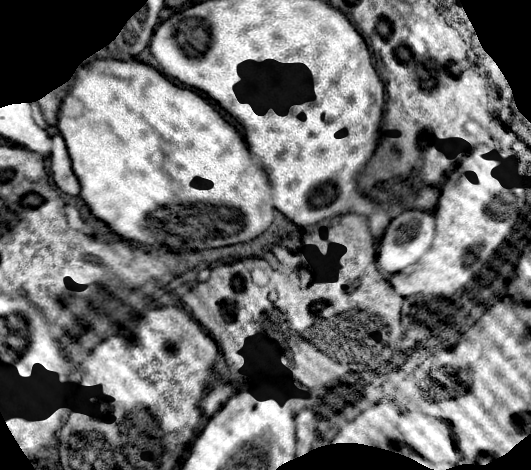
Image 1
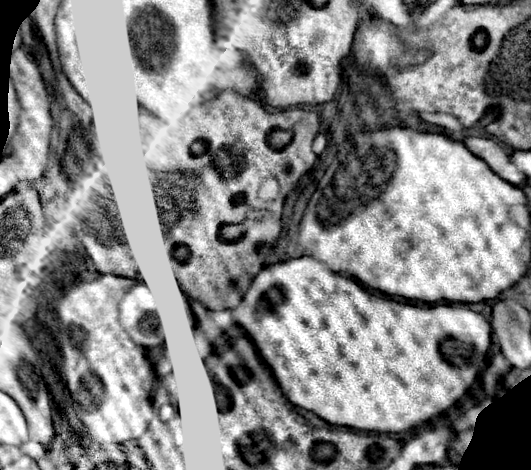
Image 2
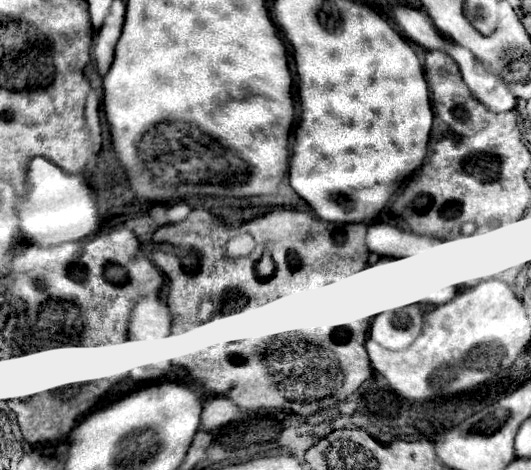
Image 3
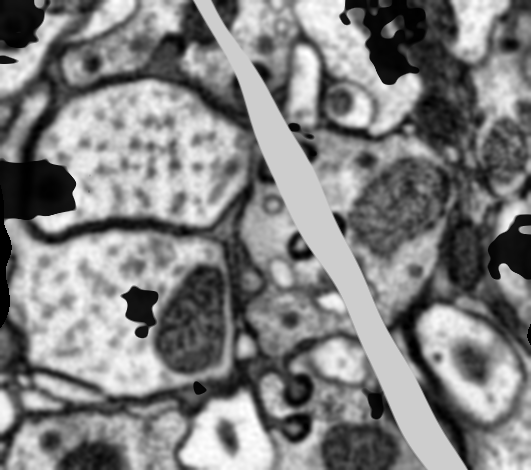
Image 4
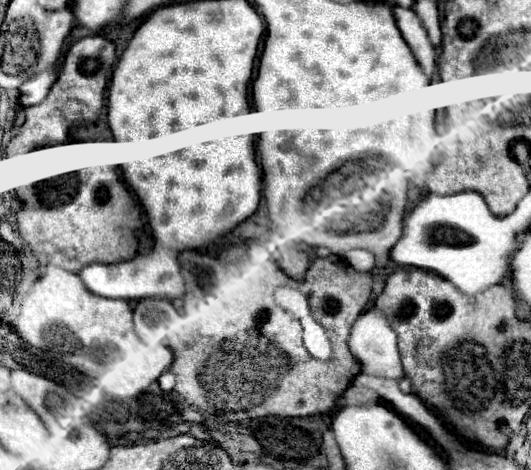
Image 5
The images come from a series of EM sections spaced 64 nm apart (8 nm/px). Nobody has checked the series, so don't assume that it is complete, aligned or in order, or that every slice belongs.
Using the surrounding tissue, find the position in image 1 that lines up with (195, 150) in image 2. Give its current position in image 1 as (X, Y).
(290, 351)

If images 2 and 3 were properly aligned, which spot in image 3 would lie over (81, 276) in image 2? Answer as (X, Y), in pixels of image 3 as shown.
(382, 388)

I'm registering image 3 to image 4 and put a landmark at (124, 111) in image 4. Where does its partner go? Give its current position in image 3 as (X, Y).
(401, 101)

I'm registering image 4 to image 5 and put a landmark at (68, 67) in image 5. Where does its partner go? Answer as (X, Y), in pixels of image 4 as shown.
(92, 43)

